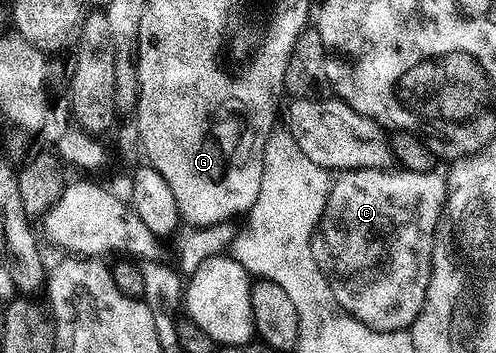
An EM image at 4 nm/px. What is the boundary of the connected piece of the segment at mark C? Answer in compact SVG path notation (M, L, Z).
M380 168L378 170L345 170L334 175L331 191L325 200L325 208L321 212L321 220L315 228L311 240L313 248L313 260L321 268L321 272L327 278L331 286L333 296L341 304L341 308L348 310L357 320L361 320L369 328L374 330L407 330L417 320L421 308L425 304L425 296L431 280L431 261L433 260L433 248L435 247L435 230L439 227L439 220L443 217L443 211L447 208L447 192L449 182L439 172L409 172L402 168Z

